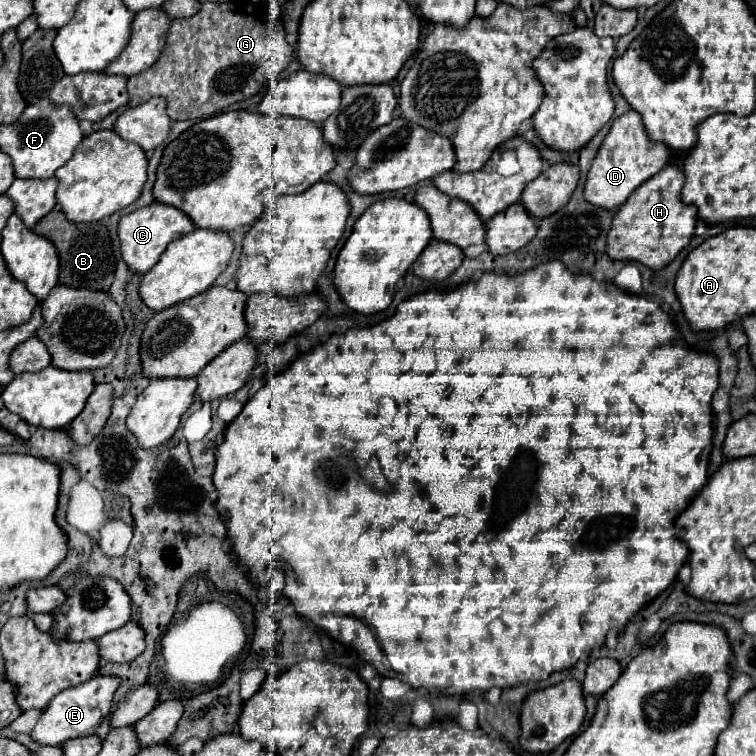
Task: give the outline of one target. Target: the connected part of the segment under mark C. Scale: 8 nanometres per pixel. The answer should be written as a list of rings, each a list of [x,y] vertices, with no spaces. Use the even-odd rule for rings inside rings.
[[[152,202],[150,206],[144,206],[144,208],[120,218],[118,238],[122,242],[122,258],[130,266],[130,270],[146,274],[158,262],[160,254],[168,248],[170,242],[192,232],[194,228],[196,226],[192,226],[192,220],[188,218],[188,214],[184,214],[172,206],[164,206],[162,202]]]

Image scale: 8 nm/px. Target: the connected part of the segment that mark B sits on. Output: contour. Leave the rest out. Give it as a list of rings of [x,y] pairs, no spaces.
[[[52,210],[32,230],[36,230],[36,234],[42,234],[54,242],[58,256],[60,256],[60,284],[66,284],[72,288],[108,292],[108,288],[112,286],[112,280],[114,280],[114,272],[116,272],[116,258],[114,258],[108,228],[104,224],[100,224],[100,222],[76,224],[76,222],[70,222],[62,214],[62,210]]]

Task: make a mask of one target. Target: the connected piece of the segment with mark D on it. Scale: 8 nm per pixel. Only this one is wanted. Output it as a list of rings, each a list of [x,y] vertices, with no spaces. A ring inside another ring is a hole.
[[[628,110],[626,114],[618,116],[612,122],[610,132],[606,134],[592,162],[592,168],[588,172],[586,186],[584,186],[584,198],[594,206],[600,206],[606,210],[618,210],[626,202],[626,198],[642,182],[658,174],[668,164],[668,160],[670,160],[668,146],[664,146],[664,142],[652,142],[648,138],[648,132],[644,130],[644,122],[640,114],[636,114],[634,110]]]

